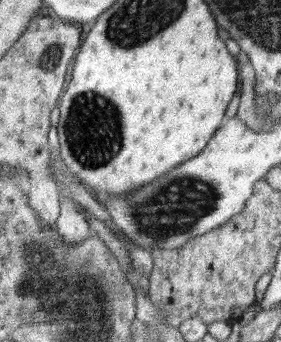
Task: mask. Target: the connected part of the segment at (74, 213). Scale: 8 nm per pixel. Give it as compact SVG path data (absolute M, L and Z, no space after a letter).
M65 197L61 204L61 214L56 222L56 230L63 236L65 244L79 244L93 236L92 228L83 214L83 207L75 200Z

